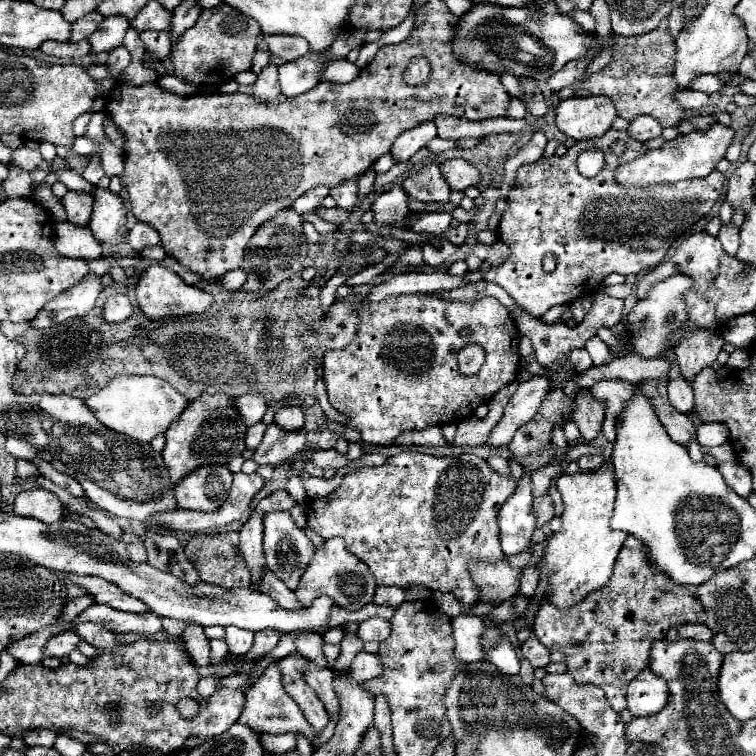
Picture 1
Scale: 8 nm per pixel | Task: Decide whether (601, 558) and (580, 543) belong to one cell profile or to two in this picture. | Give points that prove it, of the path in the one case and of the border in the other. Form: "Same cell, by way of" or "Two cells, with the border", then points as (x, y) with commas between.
Same cell, by way of (590, 547)

